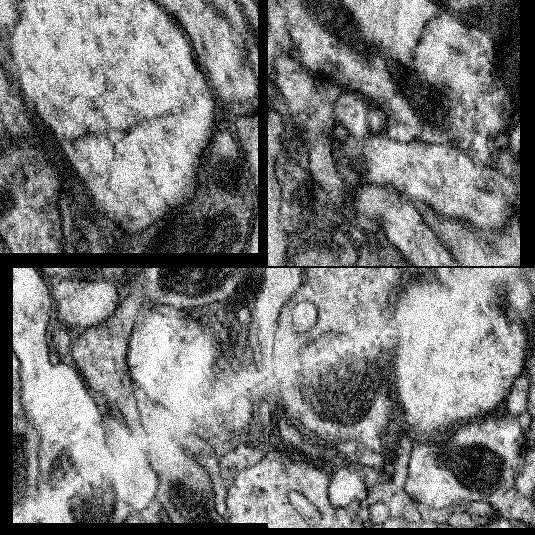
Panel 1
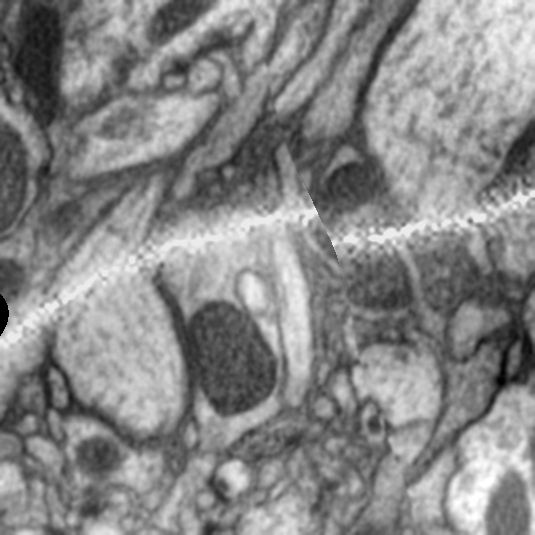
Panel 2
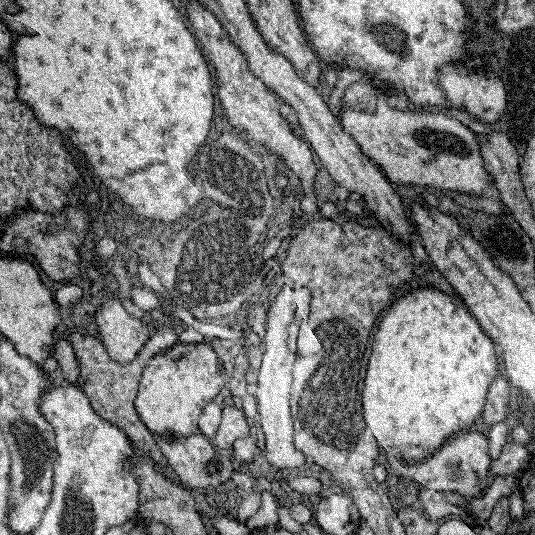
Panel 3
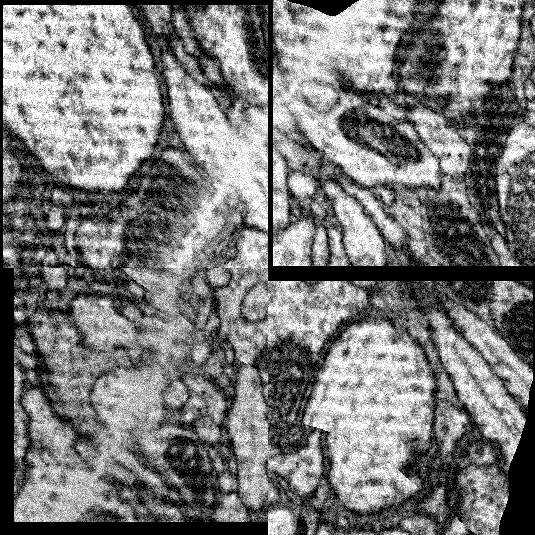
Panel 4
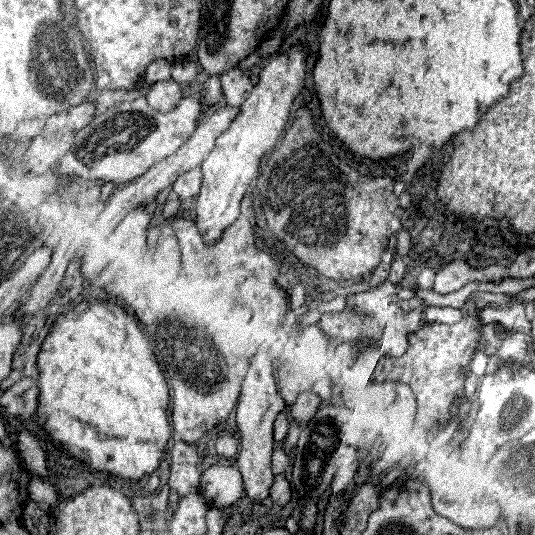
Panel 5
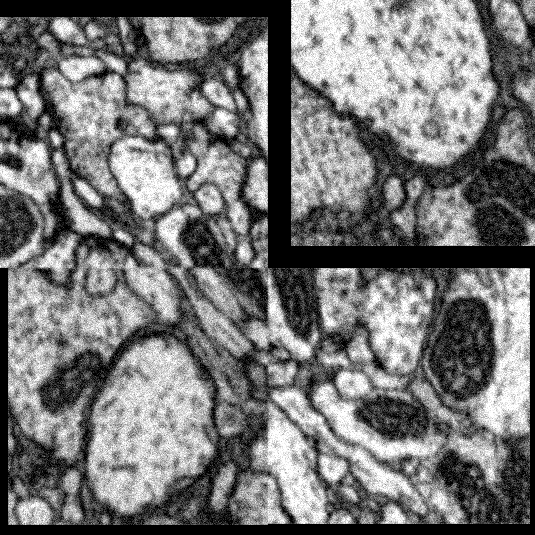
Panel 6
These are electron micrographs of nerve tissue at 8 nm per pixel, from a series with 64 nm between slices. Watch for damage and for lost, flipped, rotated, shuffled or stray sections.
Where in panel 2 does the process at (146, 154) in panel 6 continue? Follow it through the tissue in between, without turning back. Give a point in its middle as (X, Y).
(403, 378)

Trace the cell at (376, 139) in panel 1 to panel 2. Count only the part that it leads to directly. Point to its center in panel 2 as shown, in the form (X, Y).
(125, 132)

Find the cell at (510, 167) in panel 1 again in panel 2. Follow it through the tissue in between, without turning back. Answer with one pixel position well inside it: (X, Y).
(60, 139)

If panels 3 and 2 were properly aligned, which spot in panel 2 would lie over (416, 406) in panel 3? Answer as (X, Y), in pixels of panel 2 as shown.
(138, 392)

